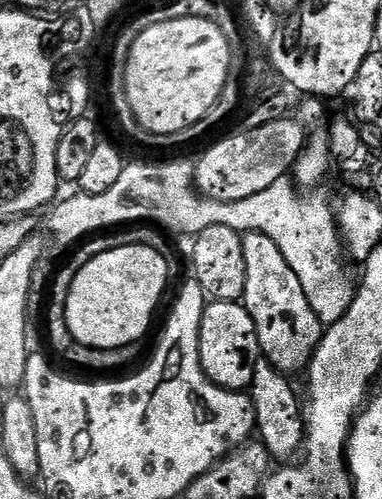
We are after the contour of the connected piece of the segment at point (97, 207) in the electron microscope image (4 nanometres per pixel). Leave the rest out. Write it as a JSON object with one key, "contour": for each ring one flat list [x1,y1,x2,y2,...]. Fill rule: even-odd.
{"contour":[[174,160,171,164,127,163,116,186,104,190,104,194,79,191,78,196,59,199,53,205,50,232,60,243,70,245,85,241,91,234,115,226,130,226,135,222,153,222,167,233,179,232,187,238,198,236,200,230,208,226,232,226,232,230,243,234,268,234,268,238,280,246,280,254,284,254,288,266,296,270,296,278,300,278,300,286,304,286,304,294,322,325,340,322,340,318,348,314,354,301,356,280,346,273,347,261,344,259,335,205,330,205,318,190,303,194,290,178,272,182,268,190,260,190,260,194,252,194,252,198,240,198,240,202,220,202,198,191,194,170,195,165,186,160]]}

